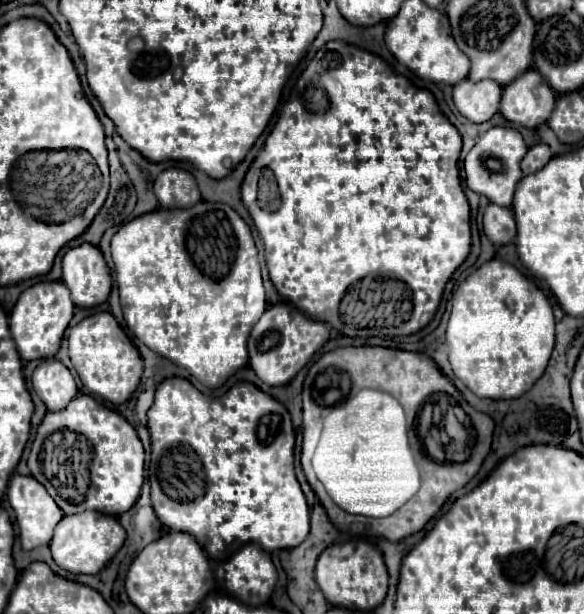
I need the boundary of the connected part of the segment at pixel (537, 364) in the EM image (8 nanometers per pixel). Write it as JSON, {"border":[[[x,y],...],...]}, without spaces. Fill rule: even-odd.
{"border":[[[498,258],[482,264],[454,292],[452,312],[446,328],[450,366],[466,388],[480,398],[518,398],[544,374],[554,348],[554,314],[544,292],[522,276],[512,264]]]}

